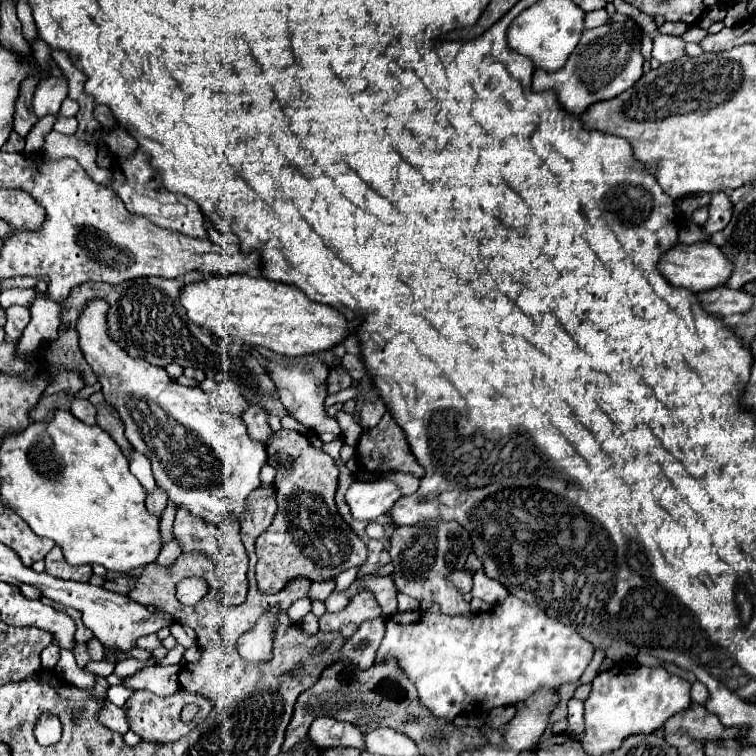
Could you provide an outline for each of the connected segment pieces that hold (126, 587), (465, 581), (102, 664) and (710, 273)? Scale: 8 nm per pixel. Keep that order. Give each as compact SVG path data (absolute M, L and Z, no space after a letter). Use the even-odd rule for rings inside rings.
M121 577L117 581L105 581L105 589L111 589L111 591L117 591L117 593L127 593L135 587L135 579L129 579L129 577Z
M463 569L463 571L455 571L449 575L449 581L455 583L455 587L461 591L461 593L469 593L471 591L471 585L473 585L473 575Z
M107 659L91 661L91 663L87 665L87 671L89 671L89 673L93 673L93 675L103 675L103 677L111 675L113 669L115 669L115 661L107 661Z
M699 241L693 245L677 243L671 251L665 251L665 255L661 255L661 259L659 259L659 273L671 285L685 287L693 293L721 287L729 279L731 271L733 271L733 265L729 263L729 259L721 253L721 249L717 249L715 245L709 245L707 241Z

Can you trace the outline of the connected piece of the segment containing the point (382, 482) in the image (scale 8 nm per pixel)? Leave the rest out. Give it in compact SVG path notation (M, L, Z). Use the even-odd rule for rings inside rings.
M387 479L353 481L345 495L353 517L361 521L373 521L387 513L399 497L399 487Z

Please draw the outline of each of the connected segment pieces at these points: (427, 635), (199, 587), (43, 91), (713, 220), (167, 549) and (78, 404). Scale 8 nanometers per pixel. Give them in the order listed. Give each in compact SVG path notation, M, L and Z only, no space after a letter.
M509 595L493 609L485 613L473 613L471 617L445 615L441 611L395 613L387 619L387 633L381 641L377 661L395 657L399 667L417 685L421 703L433 711L433 715L453 721L457 715L471 713L475 709L491 711L503 705L515 705L517 701L531 697L537 687L559 687L563 683L577 681L591 663L593 651L595 647L589 641L583 641L575 629L547 617L539 605L527 605L527 601L519 601L519 597Z
M201 577L182 580L176 586L176 597L183 605L195 605L208 592L208 586Z
M49 77L45 81L41 81L35 89L33 95L33 109L37 117L43 115L55 115L63 103L63 99L67 97L67 79L61 77Z
M715 193L711 197L711 203L709 203L709 219L705 221L705 225L701 227L703 233L707 237L711 237L713 233L725 229L725 225L729 223L731 219L731 213L733 213L733 205L727 197L727 193Z
M173 539L173 541L169 541L169 543L161 549L157 563L169 567L169 563L173 563L173 561L179 557L179 553L183 553L183 549L179 549L179 543Z
M73 399L71 413L87 425L95 425L95 407L87 399Z

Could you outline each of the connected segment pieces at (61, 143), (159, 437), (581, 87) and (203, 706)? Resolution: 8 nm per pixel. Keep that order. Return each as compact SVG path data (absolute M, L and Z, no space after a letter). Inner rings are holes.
M51 131L45 137L41 153L45 159L51 159L51 161L65 159L65 157L77 159L85 167L85 171L89 173L91 179L95 179L97 183L103 183L103 185L107 185L107 181L109 181L109 175L111 175L109 169L101 169L95 163L97 147L91 143L85 143L77 137L69 137L69 135L61 135L57 131Z
M103 299L87 301L75 329L103 397L117 409L125 425L125 437L149 457L155 479L173 503L185 505L191 513L215 525L229 513L241 517L247 495L261 485L259 471L267 459L265 445L253 441L243 421L215 405L203 389L179 385L165 369L147 365L141 357L131 357L125 349L119 349L107 333L107 309Z
M611 23L595 29L585 29L581 39L567 59L567 65L555 73L535 71L531 89L533 91L555 91L559 105L571 113L581 115L589 105L605 99L613 99L625 89L629 89L643 75L643 55L641 55L641 29L633 23Z
M137 691L125 705L127 709L127 717L129 717L129 723L131 723L131 731L135 731L137 735L141 735L143 741L159 741L159 743L171 743L171 741L177 741L181 739L183 735L187 735L191 729L195 729L207 715L209 711L213 709L211 701L199 697L199 695L193 695L193 693L187 693L187 695L179 695L179 691L171 697L157 697L155 693L151 691ZM189 703L195 703L199 705L199 713L195 715L195 719L191 719L189 723L183 723L181 721L181 711L185 705Z

